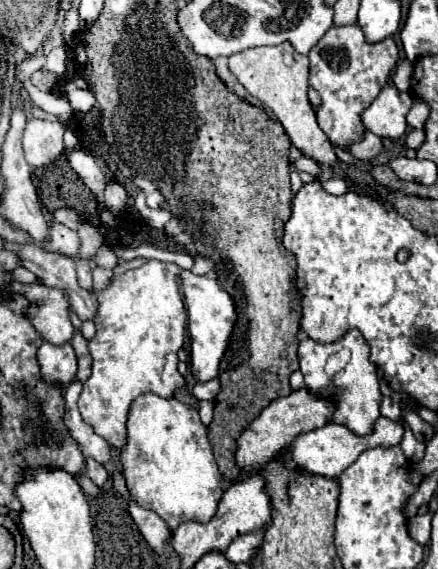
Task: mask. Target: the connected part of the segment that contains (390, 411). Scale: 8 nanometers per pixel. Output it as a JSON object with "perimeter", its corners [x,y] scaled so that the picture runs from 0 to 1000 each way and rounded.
{"perimeter":[[[877,698],[877,701],[872,701],[868,726],[872,726],[877,733],[890,733],[890,736],[918,736],[918,726],[913,726],[909,712],[895,705],[895,698]]]}

